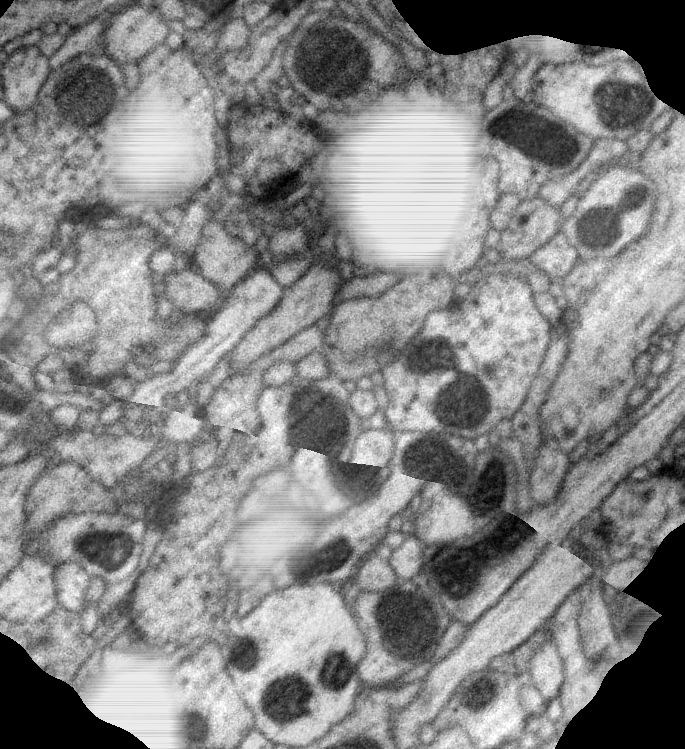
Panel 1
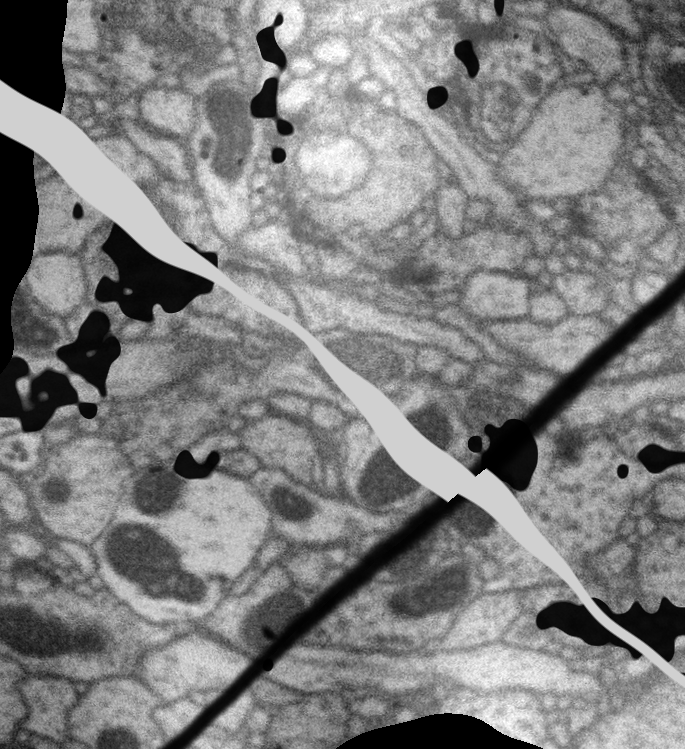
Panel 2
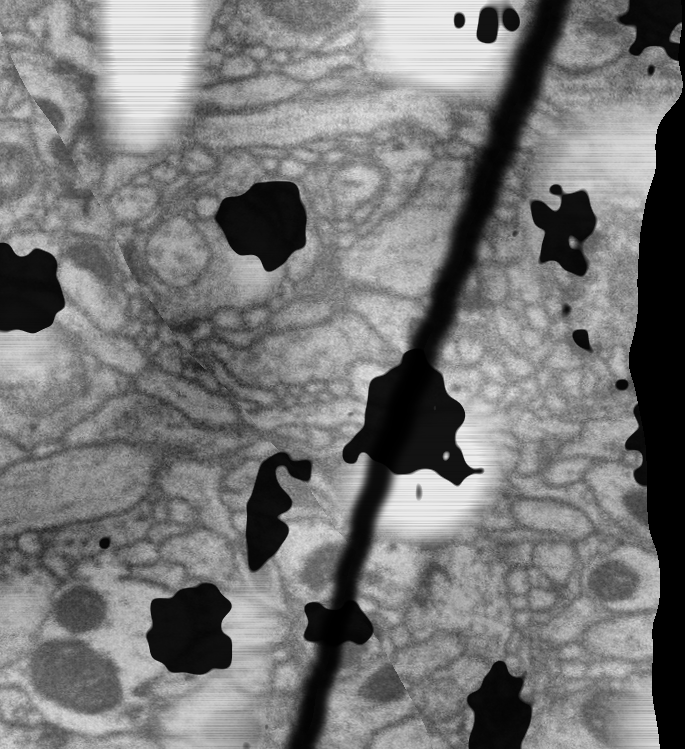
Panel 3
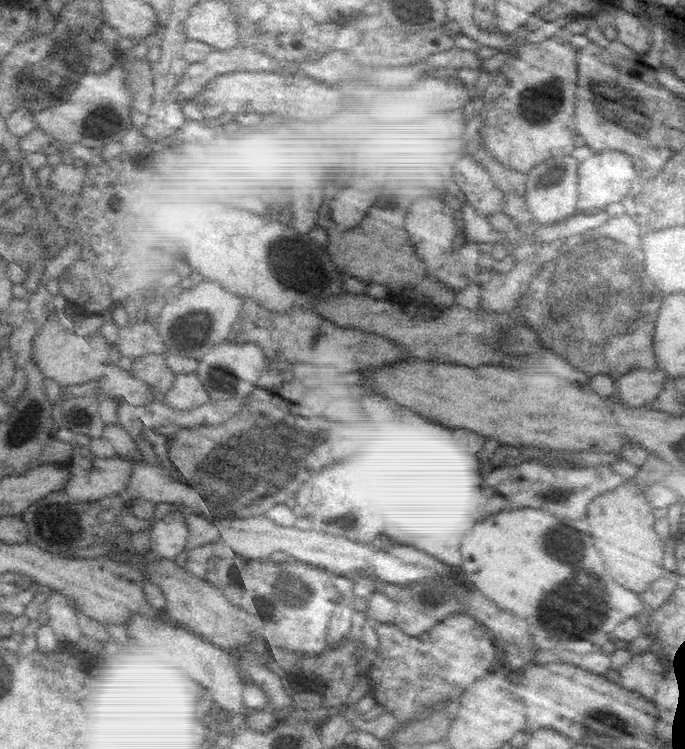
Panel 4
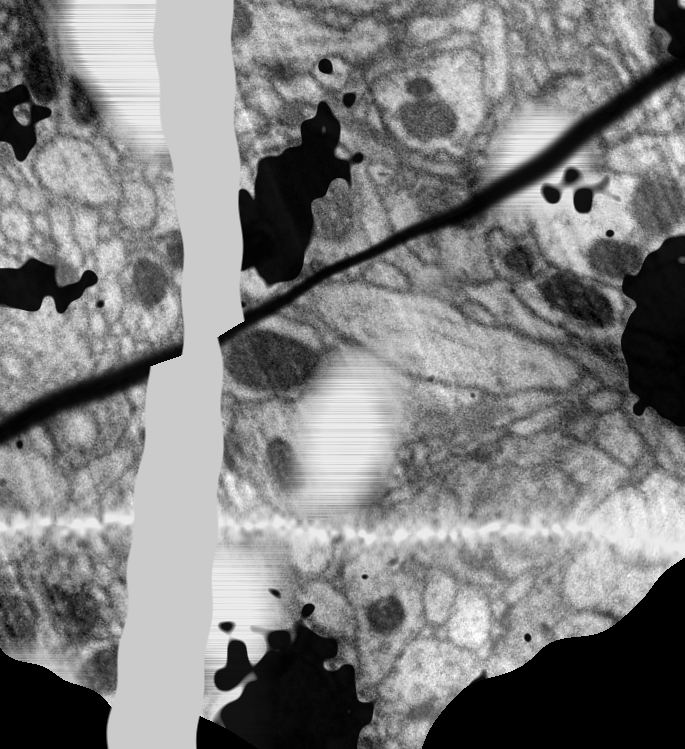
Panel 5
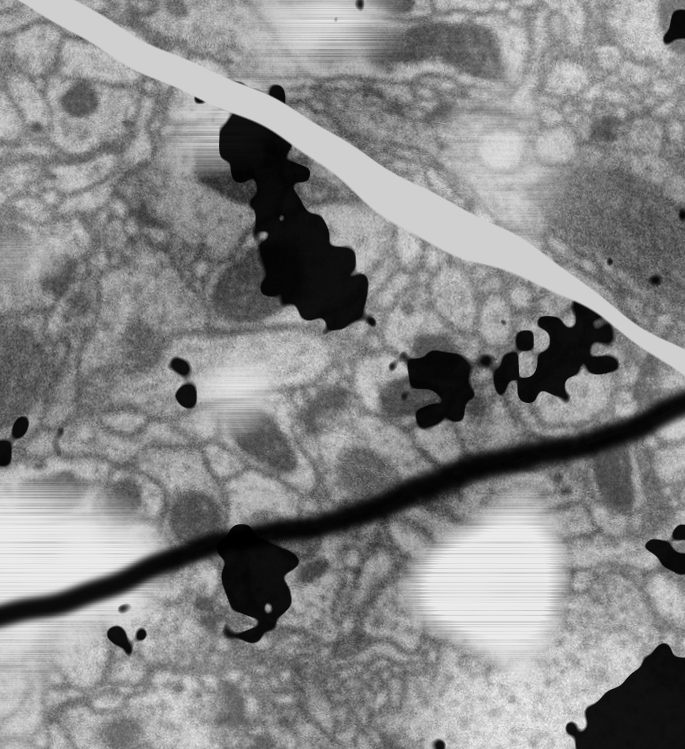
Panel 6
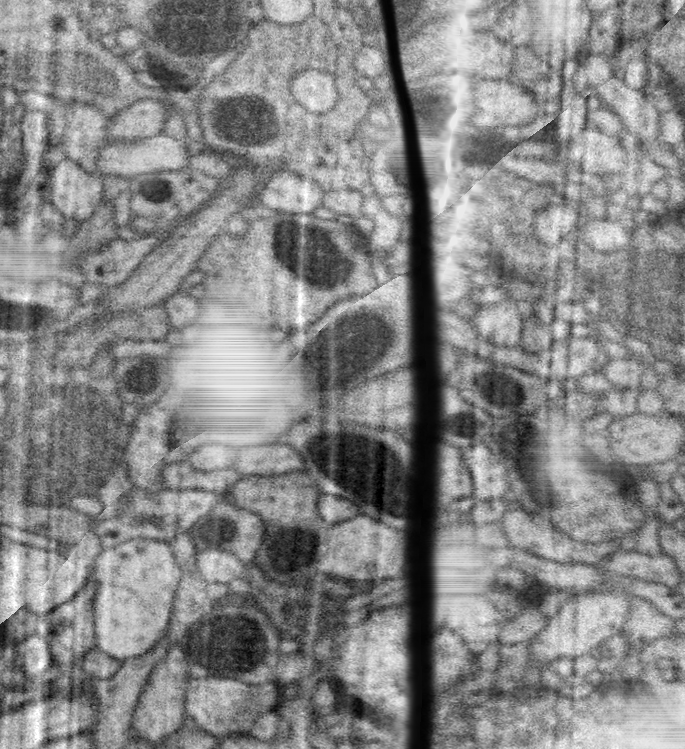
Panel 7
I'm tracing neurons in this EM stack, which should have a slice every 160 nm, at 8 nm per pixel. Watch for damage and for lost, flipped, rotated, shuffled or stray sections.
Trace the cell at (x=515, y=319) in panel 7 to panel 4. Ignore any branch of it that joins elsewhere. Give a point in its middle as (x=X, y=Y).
(x=136, y=340)

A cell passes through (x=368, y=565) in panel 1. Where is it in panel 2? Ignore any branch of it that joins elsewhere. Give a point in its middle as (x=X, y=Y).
(x=307, y=568)

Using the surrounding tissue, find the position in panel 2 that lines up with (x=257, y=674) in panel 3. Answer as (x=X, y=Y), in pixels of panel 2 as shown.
(x=310, y=584)

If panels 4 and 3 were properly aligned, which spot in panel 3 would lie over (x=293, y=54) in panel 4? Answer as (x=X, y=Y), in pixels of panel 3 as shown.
(x=317, y=82)

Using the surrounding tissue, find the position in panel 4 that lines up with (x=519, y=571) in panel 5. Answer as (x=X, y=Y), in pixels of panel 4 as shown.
(x=621, y=238)

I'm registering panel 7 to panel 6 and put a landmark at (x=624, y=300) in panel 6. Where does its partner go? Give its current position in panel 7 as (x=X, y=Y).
(x=668, y=366)

